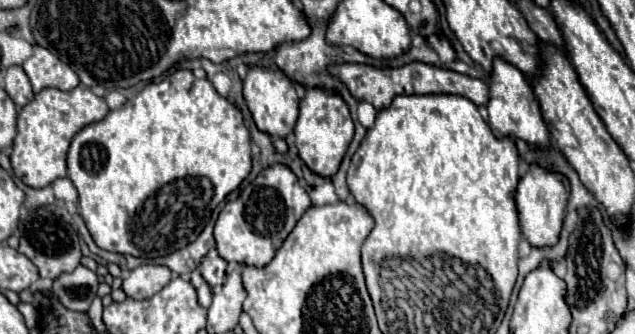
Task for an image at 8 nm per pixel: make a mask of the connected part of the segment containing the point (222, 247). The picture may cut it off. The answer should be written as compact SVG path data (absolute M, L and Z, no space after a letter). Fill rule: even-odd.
M282 164L266 168L256 176L252 184L242 190L236 200L228 202L222 208L214 226L218 254L226 262L244 266L266 266L310 206L312 204L308 194L298 184L298 178L290 168Z

